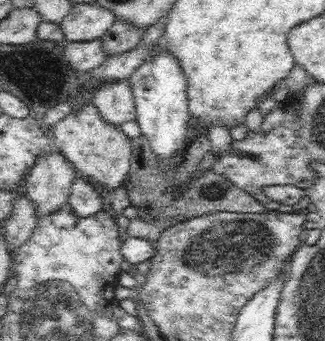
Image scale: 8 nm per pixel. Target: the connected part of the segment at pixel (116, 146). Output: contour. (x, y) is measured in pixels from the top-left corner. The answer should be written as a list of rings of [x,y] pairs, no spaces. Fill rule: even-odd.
[[[89,97],[81,108],[67,114],[63,120],[55,124],[52,131],[53,144],[69,162],[73,163],[77,172],[81,171],[83,176],[93,178],[111,192],[124,184],[130,168],[131,138],[120,128],[103,121]]]

